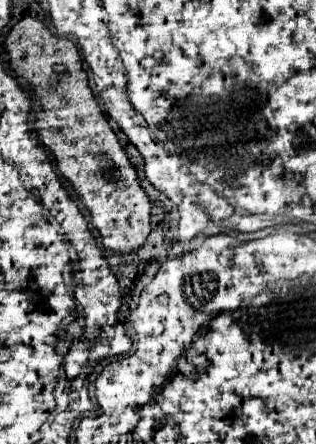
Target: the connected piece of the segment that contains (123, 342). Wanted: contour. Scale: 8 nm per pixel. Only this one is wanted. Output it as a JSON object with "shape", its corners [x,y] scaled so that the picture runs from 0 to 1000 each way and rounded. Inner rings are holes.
{"shape":[[[361,736],[367,743],[364,757],[354,766],[354,782],[373,782],[377,795],[405,793],[418,782],[418,768],[396,750],[396,743],[389,736]],[[380,750],[380,755],[373,755]],[[386,791],[386,793],[383,793]]]}

